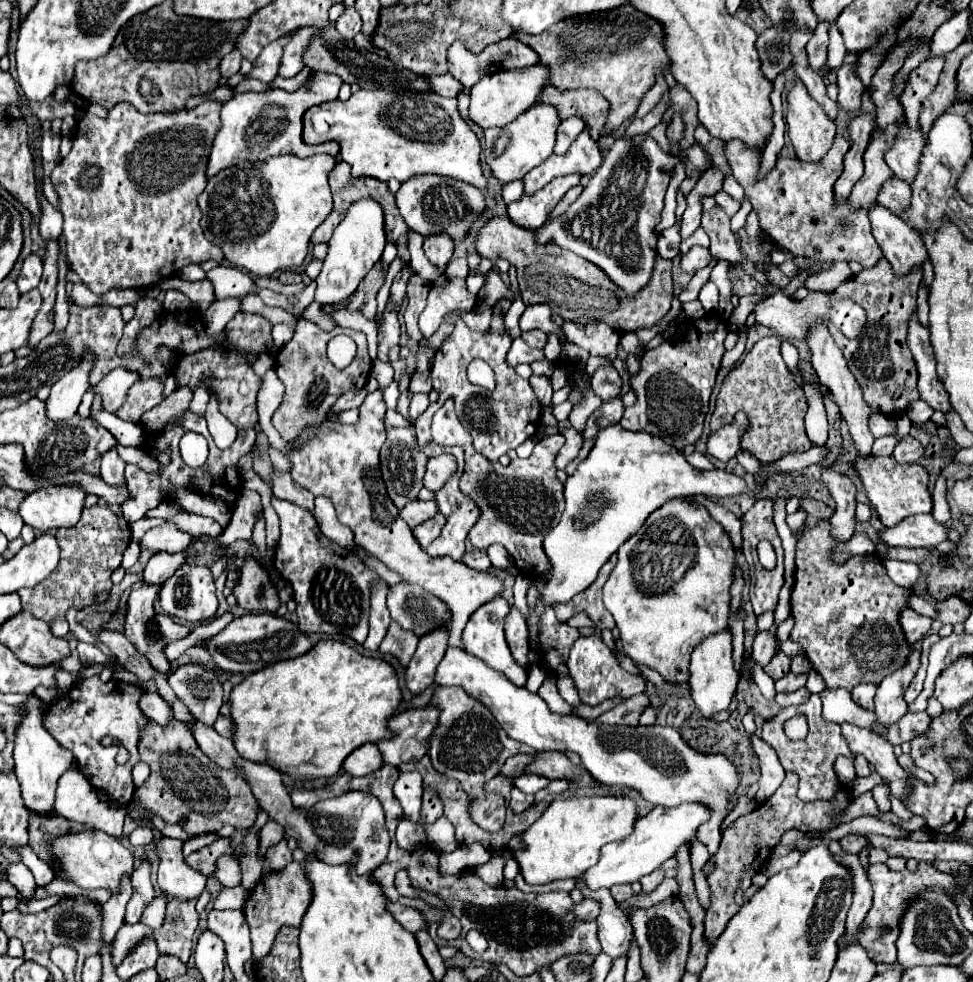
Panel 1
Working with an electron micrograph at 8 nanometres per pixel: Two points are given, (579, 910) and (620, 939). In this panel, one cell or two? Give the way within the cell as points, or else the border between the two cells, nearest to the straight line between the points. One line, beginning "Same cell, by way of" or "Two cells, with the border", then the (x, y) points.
Two cells, with the border (585, 898), (595, 899), (596, 901), (599, 901), (600, 912), (595, 920)

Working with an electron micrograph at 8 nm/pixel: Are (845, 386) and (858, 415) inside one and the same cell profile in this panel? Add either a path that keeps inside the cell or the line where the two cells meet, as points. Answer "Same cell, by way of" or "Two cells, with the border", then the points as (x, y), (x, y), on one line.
Same cell, by way of (854, 399)

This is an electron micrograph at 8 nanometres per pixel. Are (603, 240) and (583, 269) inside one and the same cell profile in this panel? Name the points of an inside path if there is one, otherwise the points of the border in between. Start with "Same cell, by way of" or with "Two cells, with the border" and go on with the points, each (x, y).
Two cells, with the border (554, 242), (560, 247), (567, 249), (567, 251), (574, 252), (576, 255), (595, 263), (620, 287)

